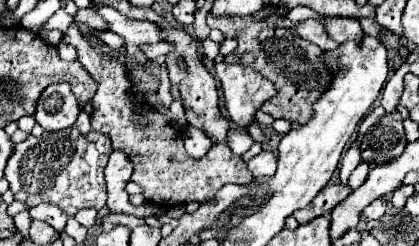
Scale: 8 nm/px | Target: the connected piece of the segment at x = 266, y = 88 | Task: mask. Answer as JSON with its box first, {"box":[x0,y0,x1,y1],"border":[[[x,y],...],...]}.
{"box":[215,61,277,129],"border":[[[223,61],[215,63],[215,73],[223,87],[229,119],[239,129],[247,129],[255,121],[255,113],[261,105],[277,95],[273,83],[247,65],[231,65]]]}

